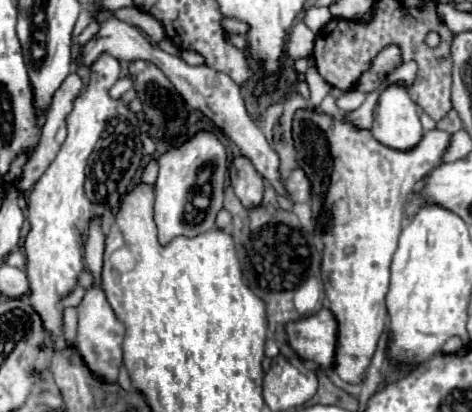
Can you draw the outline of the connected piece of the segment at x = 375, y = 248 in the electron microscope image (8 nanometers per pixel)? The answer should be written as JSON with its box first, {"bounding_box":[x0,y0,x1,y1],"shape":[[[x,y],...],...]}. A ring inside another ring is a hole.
{"bounding_box":[292,109,448,383],"shape":[[[298,109],[292,121],[292,139],[298,167],[310,181],[310,207],[316,219],[314,233],[324,243],[322,253],[322,281],[330,309],[338,319],[338,349],[336,373],[348,383],[360,383],[376,351],[376,343],[386,327],[386,293],[390,285],[390,261],[402,231],[404,207],[414,189],[414,183],[428,171],[440,165],[444,147],[448,147],[448,133],[440,129],[424,131],[420,143],[408,151],[398,151],[382,145],[368,129],[358,129],[346,119],[334,119],[318,109]],[[324,221],[330,225],[324,227]]]}

